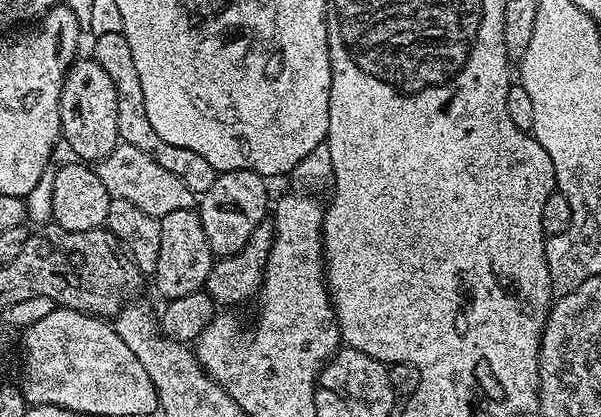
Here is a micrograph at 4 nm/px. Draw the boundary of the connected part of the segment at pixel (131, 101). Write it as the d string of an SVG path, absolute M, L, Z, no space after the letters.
M124 32L105 33L95 37L93 43L91 58L95 59L98 65L102 65L102 69L106 69L110 81L114 81L114 93L118 93L120 142L134 145L134 149L142 149L142 153L154 157L154 161L158 161L162 169L167 169L170 173L174 173L174 177L180 178L194 197L204 195L206 189L214 185L218 173L214 165L210 165L206 157L194 153L194 149L182 149L182 145L170 145L170 141L162 141L162 137L154 133L154 125L150 125L150 117L146 117L146 97L142 97L142 80L138 77L134 57L130 54L130 41L126 41Z

